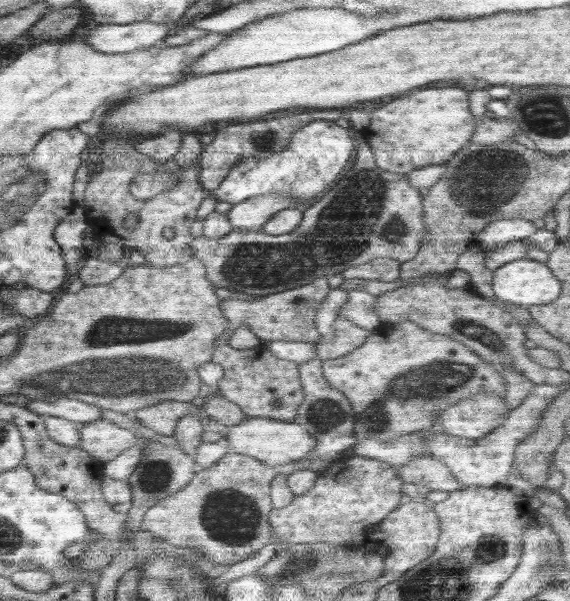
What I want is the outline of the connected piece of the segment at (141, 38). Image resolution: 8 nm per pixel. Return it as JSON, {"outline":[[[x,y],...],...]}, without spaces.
{"outline":[[[142,21],[130,24],[97,25],[90,31],[84,43],[97,51],[107,53],[145,49],[159,44],[159,40],[175,28],[175,23],[159,25]]]}

